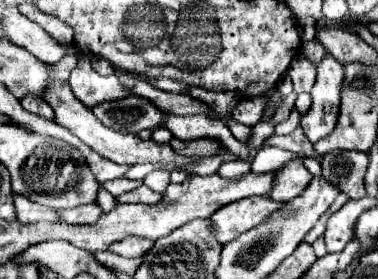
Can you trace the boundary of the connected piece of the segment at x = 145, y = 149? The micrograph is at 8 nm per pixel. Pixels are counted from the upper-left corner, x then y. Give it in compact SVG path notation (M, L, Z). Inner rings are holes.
M62 85L62 89L52 89L52 93L48 93L48 105L54 109L58 125L70 129L80 141L84 141L88 147L92 147L98 155L102 155L114 163L136 165L136 163L148 163L148 161L150 163L162 163L164 161L164 163L174 163L178 167L184 167L188 163L196 163L194 159L176 155L168 143L162 145L162 143L156 143L152 139L140 139L134 133L116 133L116 131L104 127L86 105L80 105L80 101L76 101L76 97L68 85Z

